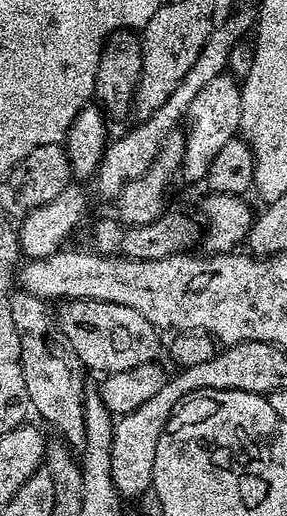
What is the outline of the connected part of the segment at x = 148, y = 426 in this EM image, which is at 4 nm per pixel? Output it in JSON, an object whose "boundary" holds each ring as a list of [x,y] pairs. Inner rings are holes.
{"boundary":[[[172,374],[163,388],[144,405],[129,414],[120,416],[113,426],[111,453],[111,475],[114,485],[124,498],[135,497],[150,490],[153,481],[155,452],[159,437],[168,428],[175,407],[183,400],[200,394],[198,387],[177,387],[177,374]]]}

